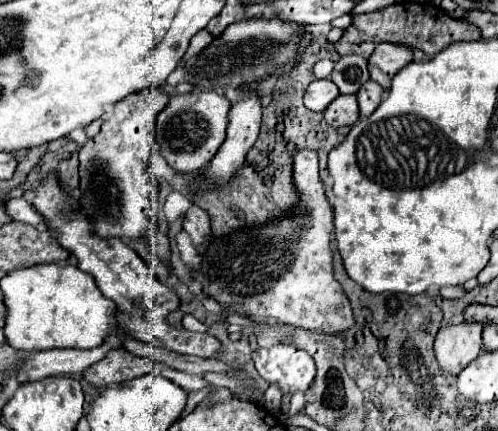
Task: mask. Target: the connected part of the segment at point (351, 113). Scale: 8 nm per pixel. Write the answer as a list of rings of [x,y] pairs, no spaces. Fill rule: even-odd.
[[[340,95],[326,111],[324,111],[326,123],[332,125],[334,129],[344,127],[344,125],[354,125],[358,121],[358,103],[354,95]]]

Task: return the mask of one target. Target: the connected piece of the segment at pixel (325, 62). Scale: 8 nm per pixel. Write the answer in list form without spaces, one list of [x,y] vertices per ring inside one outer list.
[[[320,59],[316,65],[314,65],[314,69],[312,69],[312,75],[316,77],[316,79],[324,79],[324,77],[330,77],[330,71],[334,69],[334,63],[330,61],[330,59]]]

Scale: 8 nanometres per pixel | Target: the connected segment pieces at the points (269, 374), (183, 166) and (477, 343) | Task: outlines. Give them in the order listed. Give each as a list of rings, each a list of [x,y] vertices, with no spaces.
[[[274,345],[270,349],[258,349],[254,353],[254,363],[262,379],[268,383],[278,383],[284,393],[308,391],[316,367],[310,355],[294,345]]]
[[[194,89],[190,93],[174,95],[156,121],[156,143],[168,165],[176,171],[198,171],[200,167],[210,163],[226,137],[230,107],[232,105],[224,97],[224,93],[212,89]]]
[[[460,323],[446,325],[438,331],[434,353],[442,371],[456,375],[480,355],[482,327],[482,323]]]

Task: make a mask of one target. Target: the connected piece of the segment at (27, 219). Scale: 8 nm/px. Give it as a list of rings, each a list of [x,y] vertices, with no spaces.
[[[14,195],[12,199],[8,199],[6,201],[6,211],[10,213],[12,221],[34,225],[36,229],[46,229],[44,223],[42,223],[42,217],[36,211],[32,211],[30,203],[22,195]]]

